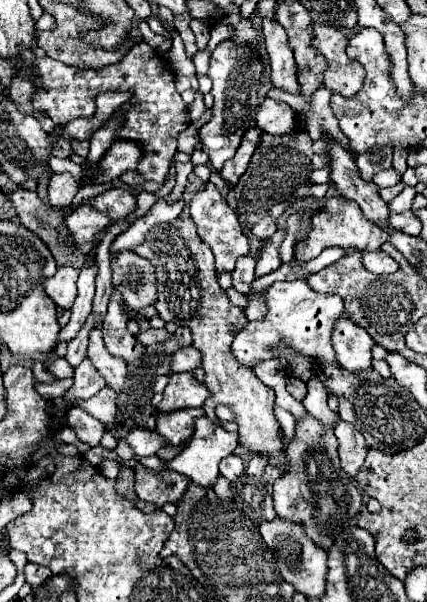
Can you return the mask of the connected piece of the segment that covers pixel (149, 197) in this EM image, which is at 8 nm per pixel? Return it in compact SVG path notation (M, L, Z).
M142 190L142 192L138 194L138 198L136 198L136 204L138 204L136 218L140 218L144 212L148 212L148 210L152 208L152 202L156 202L156 200L158 200L158 196L156 196L154 192L146 192L146 190Z

